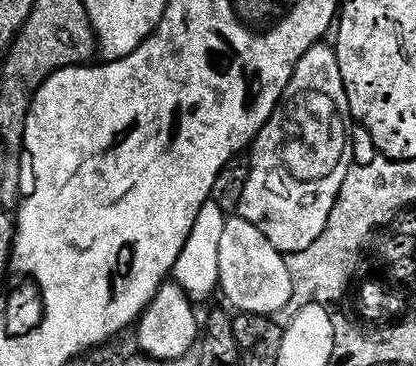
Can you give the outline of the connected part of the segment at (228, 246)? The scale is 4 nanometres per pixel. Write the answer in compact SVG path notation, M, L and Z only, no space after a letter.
M240 215L230 216L223 227L223 239L219 242L219 279L220 292L225 292L237 313L280 314L293 294L285 257Z

